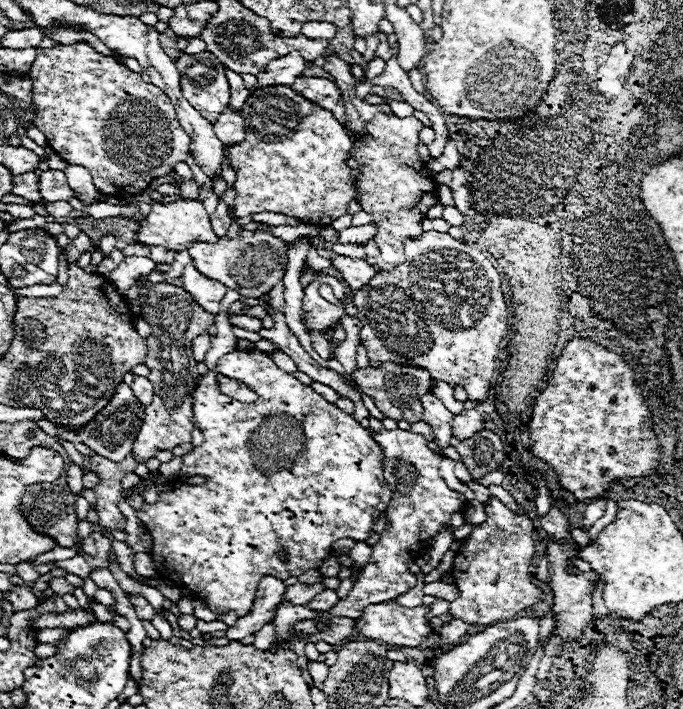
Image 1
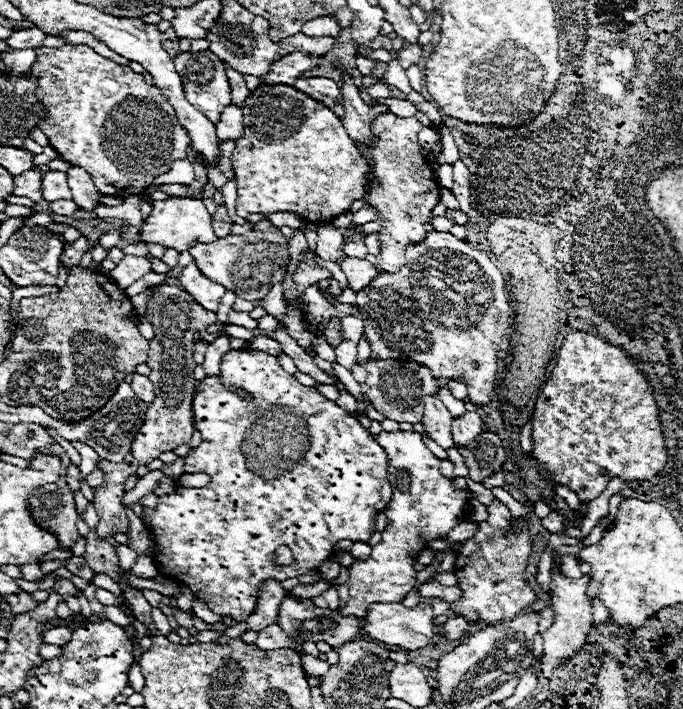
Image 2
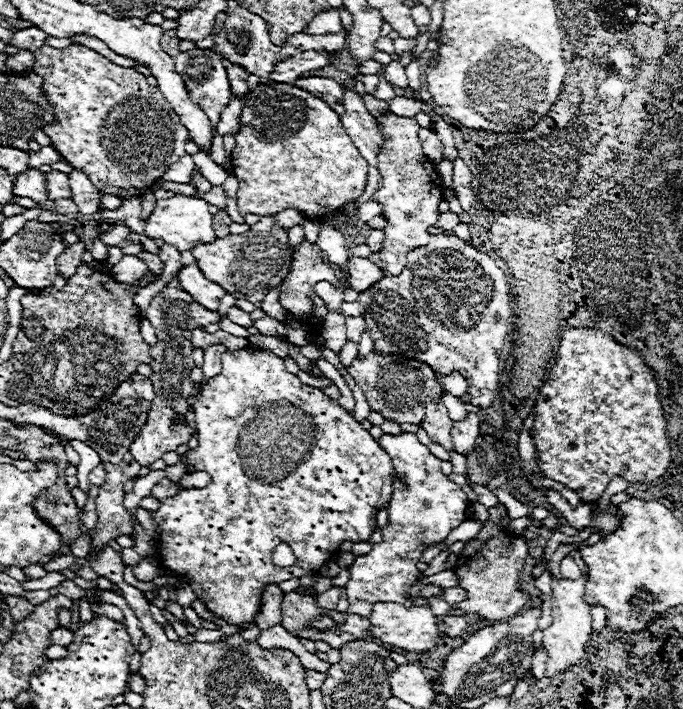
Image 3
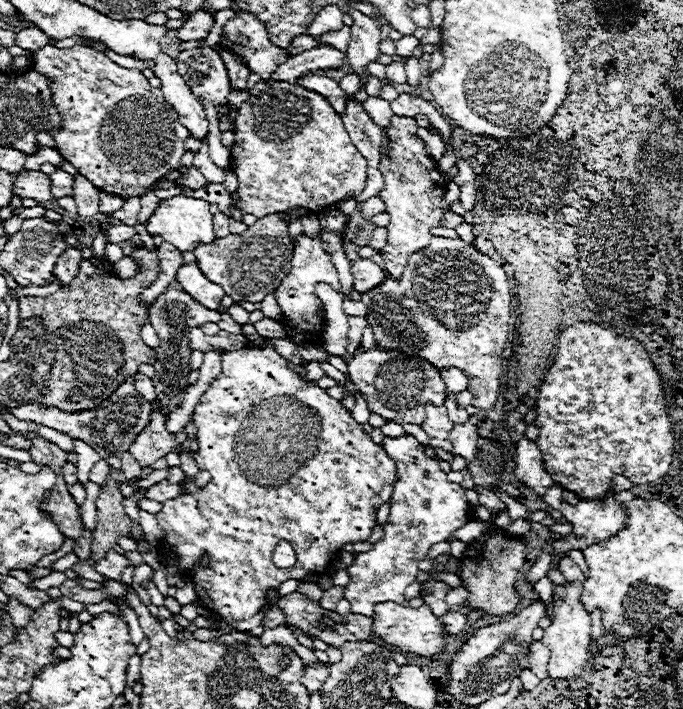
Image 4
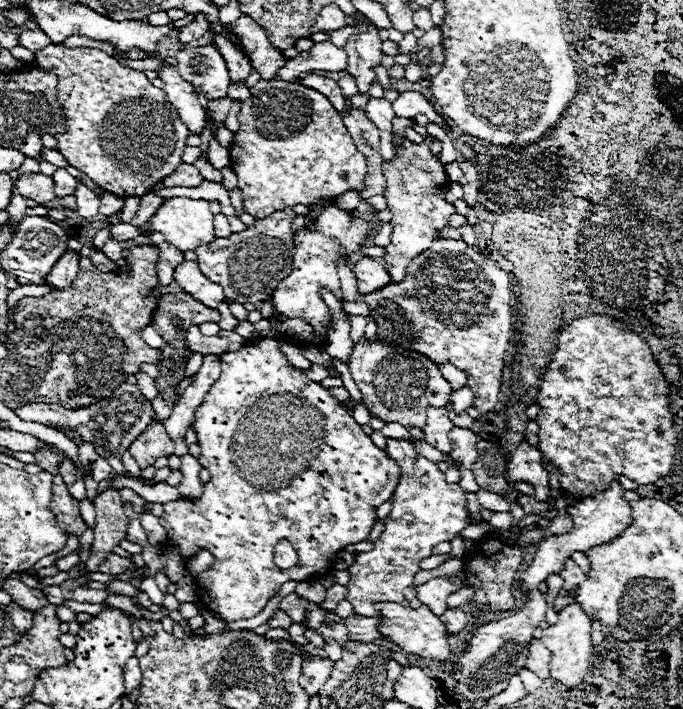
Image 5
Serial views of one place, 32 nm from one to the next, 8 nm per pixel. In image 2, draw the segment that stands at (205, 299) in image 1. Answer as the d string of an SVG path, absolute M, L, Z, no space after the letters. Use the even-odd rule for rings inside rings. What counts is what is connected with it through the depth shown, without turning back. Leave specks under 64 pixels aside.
M188 264L182 270L180 282L182 282L182 288L188 294L192 294L198 304L202 304L202 308L206 308L208 312L218 312L220 298L226 292L226 288L222 284L212 282L206 276L202 276L202 272L198 272L198 268L194 264Z

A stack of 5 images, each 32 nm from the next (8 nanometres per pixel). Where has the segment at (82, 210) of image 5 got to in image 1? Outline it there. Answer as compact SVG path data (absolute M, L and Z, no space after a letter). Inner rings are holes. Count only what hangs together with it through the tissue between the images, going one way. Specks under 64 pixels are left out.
M66 166L64 168L64 174L68 178L68 184L72 186L74 190L74 196L86 204L94 202L100 198L98 190L92 186L92 176L82 168L82 166Z

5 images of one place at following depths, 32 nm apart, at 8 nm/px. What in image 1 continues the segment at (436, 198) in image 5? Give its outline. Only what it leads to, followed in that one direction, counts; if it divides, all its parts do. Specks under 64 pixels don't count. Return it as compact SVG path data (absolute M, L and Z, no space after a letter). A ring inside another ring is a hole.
M378 114L374 116L368 124L366 124L366 138L352 138L352 150L350 156L346 158L346 164L350 168L360 170L360 176L356 178L356 202L362 206L364 212L368 212L372 216L372 224L378 226L376 230L376 238L374 242L378 244L380 256L384 258L384 264L378 264L382 270L394 270L402 260L404 260L404 244L402 240L406 236L420 236L422 234L422 220L426 218L426 212L430 206L436 204L436 190L432 186L432 176L426 170L426 164L420 162L418 154L416 154L416 146L418 146L418 136L420 130L424 128L424 124L420 120L416 120L414 116L408 118L396 118L396 116L386 116L386 114Z

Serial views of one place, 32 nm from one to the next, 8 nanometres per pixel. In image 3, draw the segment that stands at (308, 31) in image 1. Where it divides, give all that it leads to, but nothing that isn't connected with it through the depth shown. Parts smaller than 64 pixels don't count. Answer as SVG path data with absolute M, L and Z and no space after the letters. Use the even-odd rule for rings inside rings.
M330 10L322 16L316 16L312 22L310 22L310 34L338 34L342 30L342 24L340 24L340 16L338 16L338 10Z

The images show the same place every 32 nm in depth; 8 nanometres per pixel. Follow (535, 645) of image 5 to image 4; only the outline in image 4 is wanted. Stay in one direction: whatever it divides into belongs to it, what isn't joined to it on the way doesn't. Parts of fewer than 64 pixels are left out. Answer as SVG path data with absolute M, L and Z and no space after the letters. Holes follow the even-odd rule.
M534 642L532 646L530 646L530 650L532 650L532 654L530 654L530 670L542 680L542 678L546 678L548 676L548 658L546 658L546 648L544 648L544 644L540 644L540 642Z

